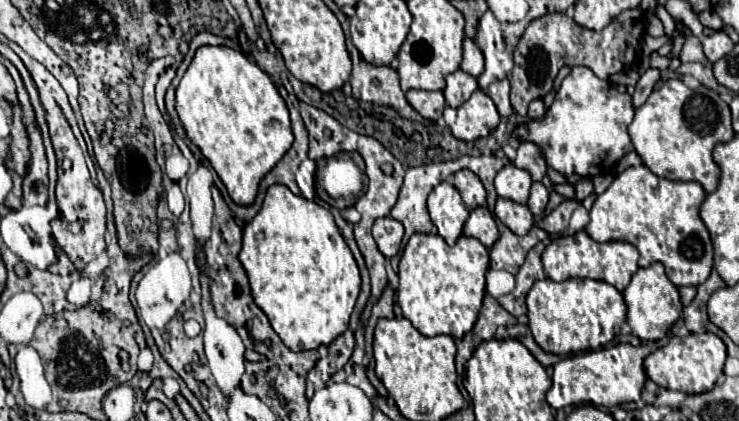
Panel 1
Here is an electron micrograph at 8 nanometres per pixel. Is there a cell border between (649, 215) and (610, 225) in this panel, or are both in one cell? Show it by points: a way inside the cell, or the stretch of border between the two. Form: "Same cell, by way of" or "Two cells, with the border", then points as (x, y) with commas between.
Same cell, by way of (644, 221), (612, 211)

